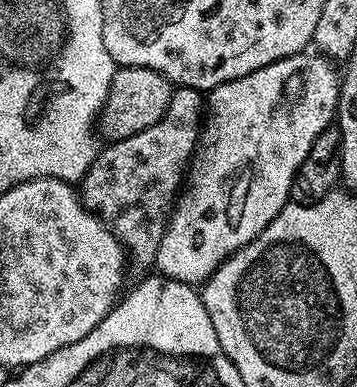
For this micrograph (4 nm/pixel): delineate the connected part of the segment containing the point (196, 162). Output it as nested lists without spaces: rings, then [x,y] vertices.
[[[304,52],[289,56],[285,60],[277,60],[265,68],[257,68],[257,72],[249,72],[249,76],[229,80],[225,84],[210,90],[205,98],[205,117],[199,131],[199,143],[195,145],[195,152],[191,156],[189,169],[185,175],[186,189],[178,195],[169,215],[167,230],[163,234],[163,243],[157,248],[154,269],[160,275],[169,276],[178,282],[202,283],[205,276],[211,275],[229,252],[241,249],[244,242],[253,241],[283,211],[283,207],[288,205],[291,196],[291,185],[295,179],[297,168],[301,168],[305,156],[309,156],[309,148],[313,148],[313,140],[317,140],[317,136],[321,136],[321,132],[328,130],[332,123],[336,121],[339,108],[341,74],[338,69],[336,71],[335,69],[337,69],[337,66],[332,59],[324,58],[318,52]]]

